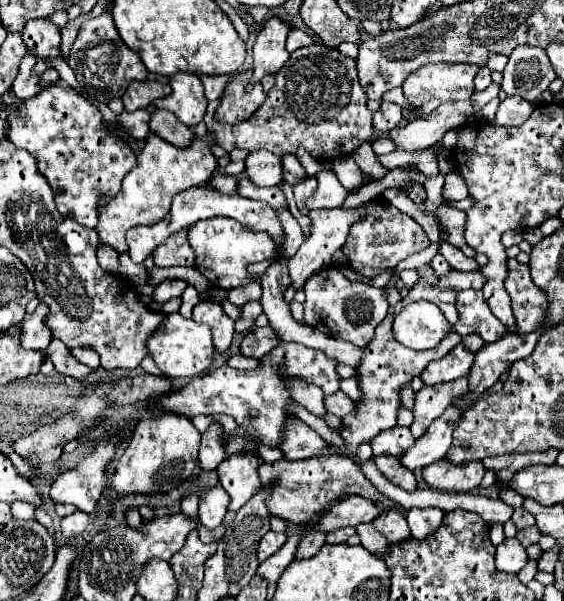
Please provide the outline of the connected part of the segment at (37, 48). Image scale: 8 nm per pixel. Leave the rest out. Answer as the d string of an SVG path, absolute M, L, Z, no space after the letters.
M30 19L22 31L28 53L38 59L60 55L60 29L50 19Z

